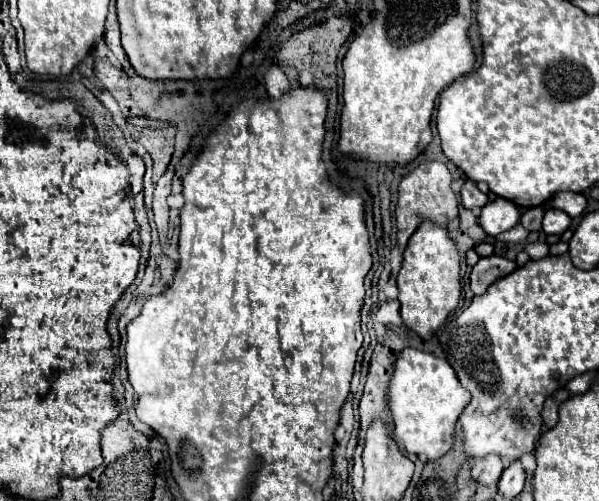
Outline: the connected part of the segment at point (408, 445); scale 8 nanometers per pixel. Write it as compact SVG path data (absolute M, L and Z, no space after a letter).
M406 347L400 351L392 379L386 389L388 409L394 421L396 439L410 453L424 453L428 459L442 457L452 447L454 425L470 403L470 393L460 385L454 369L446 359L432 353Z

